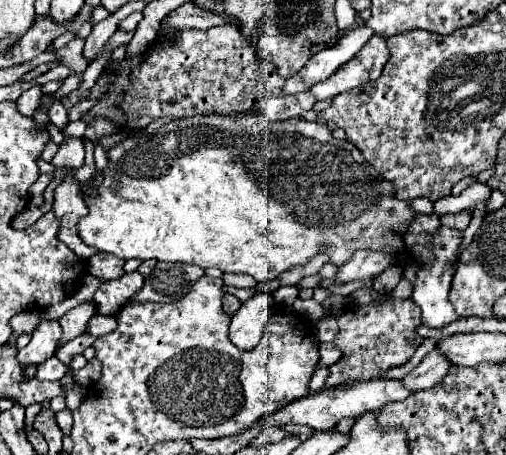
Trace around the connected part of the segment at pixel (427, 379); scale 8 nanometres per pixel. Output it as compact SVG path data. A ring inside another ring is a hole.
M431 351L429 355L423 357L423 361L401 379L403 387L413 391L421 391L421 389L429 389L433 385L437 385L445 373L449 369L449 361L445 361L445 357L441 357L441 353Z

